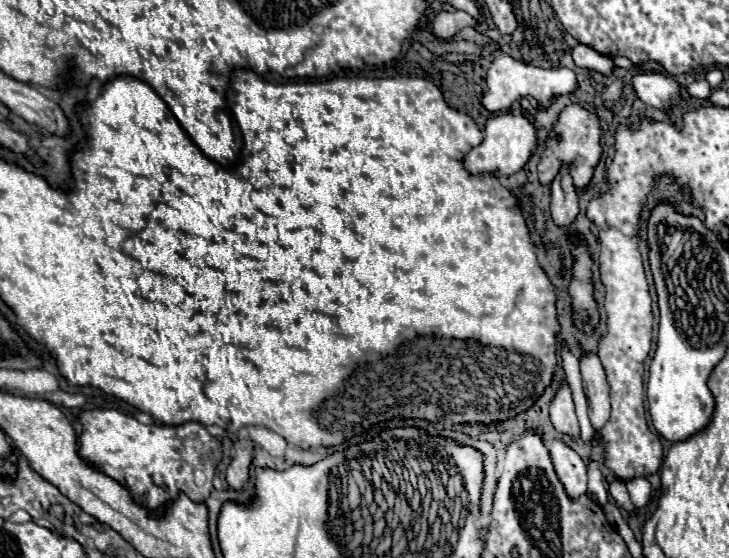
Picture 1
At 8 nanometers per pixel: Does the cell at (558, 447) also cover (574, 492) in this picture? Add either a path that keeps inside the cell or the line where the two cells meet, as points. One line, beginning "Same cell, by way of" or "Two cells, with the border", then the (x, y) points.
Same cell, by way of (569, 470)

